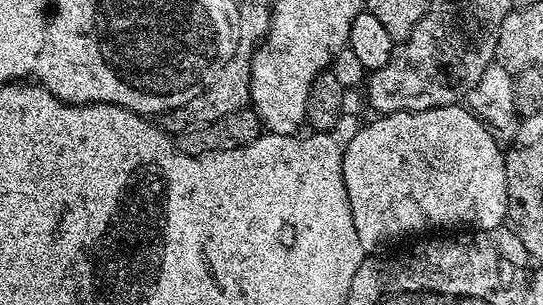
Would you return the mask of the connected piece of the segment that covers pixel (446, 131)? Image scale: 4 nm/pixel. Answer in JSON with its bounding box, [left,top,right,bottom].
[342,104,506,252]

